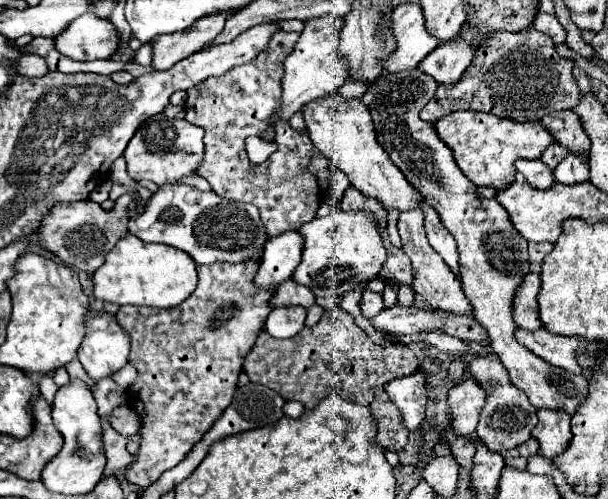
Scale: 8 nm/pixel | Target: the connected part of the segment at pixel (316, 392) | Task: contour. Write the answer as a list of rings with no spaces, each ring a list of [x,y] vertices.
[[[341,307],[327,309],[319,323],[313,327],[303,327],[291,339],[275,339],[267,331],[259,335],[251,353],[245,357],[243,371],[253,383],[261,383],[277,391],[285,401],[299,401],[305,409],[315,407],[331,393],[339,393],[343,399],[373,405],[371,409],[387,409],[389,419],[377,421],[377,443],[389,451],[401,451],[409,443],[409,431],[399,419],[401,413],[383,391],[383,387],[399,377],[411,375],[419,369],[419,359],[407,345],[397,345],[393,355],[387,355],[387,349],[375,345],[363,329],[359,329],[353,317]]]

